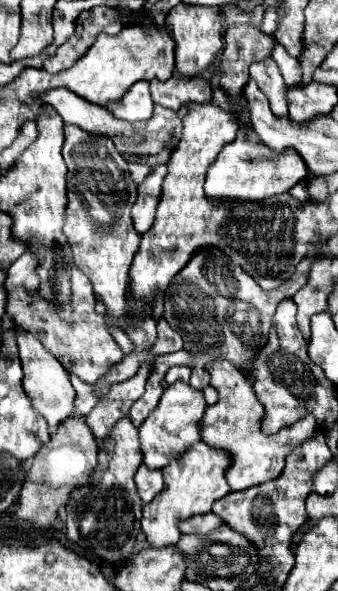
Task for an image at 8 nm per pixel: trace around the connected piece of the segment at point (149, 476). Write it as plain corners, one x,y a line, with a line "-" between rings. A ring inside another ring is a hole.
144,463
138,467
134,481
138,485
138,495
144,503
150,503
156,497
156,493
164,487
162,485
162,471
148,469

